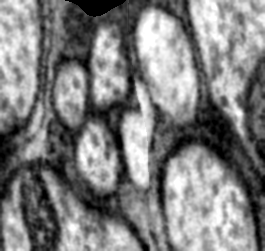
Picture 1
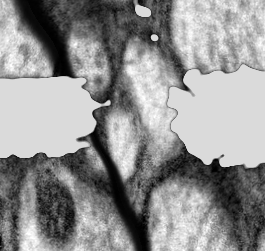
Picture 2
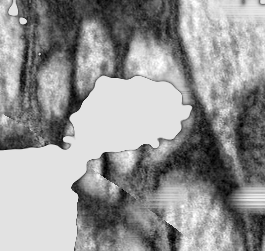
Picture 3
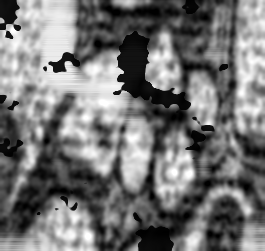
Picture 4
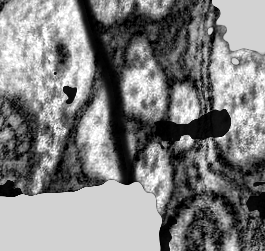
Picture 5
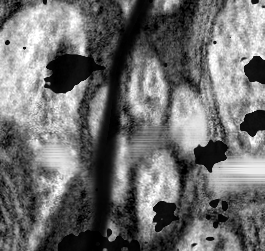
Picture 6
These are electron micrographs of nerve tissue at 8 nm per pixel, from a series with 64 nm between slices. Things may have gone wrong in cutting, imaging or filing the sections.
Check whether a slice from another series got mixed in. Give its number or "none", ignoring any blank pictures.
none

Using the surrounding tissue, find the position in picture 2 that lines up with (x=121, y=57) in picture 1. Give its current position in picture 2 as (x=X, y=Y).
(x=102, y=47)

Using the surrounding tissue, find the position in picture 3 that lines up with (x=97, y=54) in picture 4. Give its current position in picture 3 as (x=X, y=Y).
(x=158, y=47)

